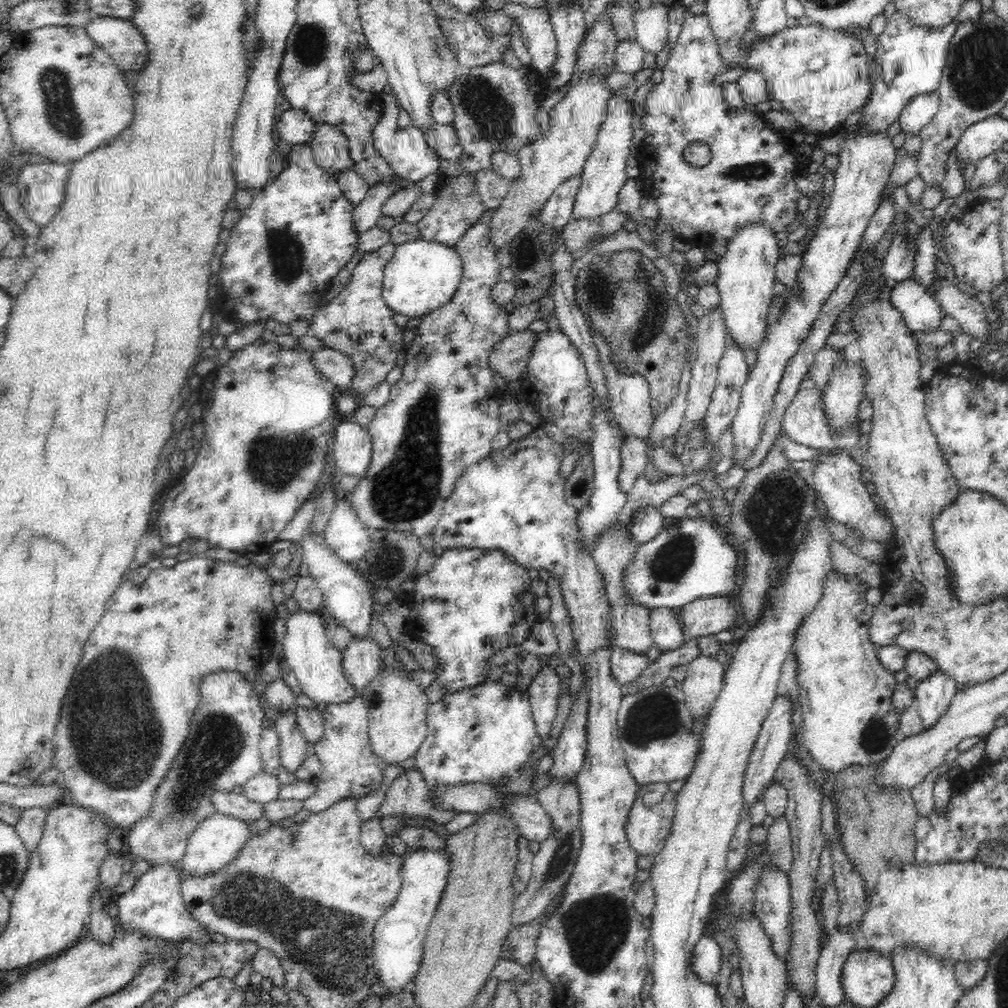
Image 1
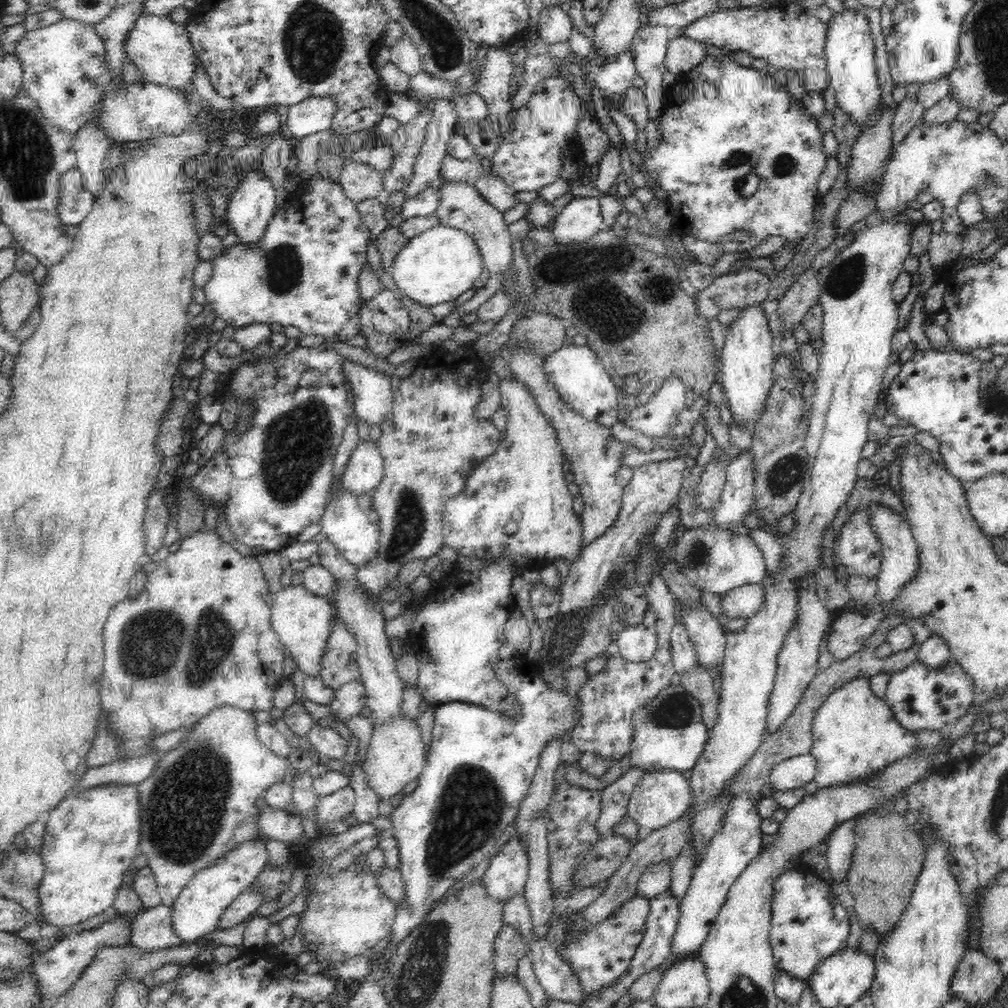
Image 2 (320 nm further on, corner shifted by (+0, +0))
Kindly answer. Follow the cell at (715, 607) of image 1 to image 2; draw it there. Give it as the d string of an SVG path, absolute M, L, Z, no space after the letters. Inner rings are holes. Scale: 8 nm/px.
M744 585L730 592L724 593L721 598L722 614L729 620L732 618L750 618L763 608L765 603L764 585Z

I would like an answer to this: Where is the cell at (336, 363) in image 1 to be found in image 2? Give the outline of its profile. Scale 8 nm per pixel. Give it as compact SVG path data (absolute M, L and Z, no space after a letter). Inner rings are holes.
M344 359L344 377L352 386L354 410L364 424L381 425L392 411L394 388L380 371Z

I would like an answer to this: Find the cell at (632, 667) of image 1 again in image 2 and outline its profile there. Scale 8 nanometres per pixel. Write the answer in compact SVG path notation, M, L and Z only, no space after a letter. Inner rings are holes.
M644 624L632 626L622 630L616 636L624 663L642 663L654 656L658 649L658 638L655 630L646 628Z

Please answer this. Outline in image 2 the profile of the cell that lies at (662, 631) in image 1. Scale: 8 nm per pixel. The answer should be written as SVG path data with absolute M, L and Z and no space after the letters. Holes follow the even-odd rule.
M679 619L671 631L671 657L674 669L679 676L699 667L694 644Z

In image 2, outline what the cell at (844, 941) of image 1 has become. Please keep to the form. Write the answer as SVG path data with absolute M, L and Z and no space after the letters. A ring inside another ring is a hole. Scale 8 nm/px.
M849 818L841 822L830 835L827 836L826 858L830 875L838 884L847 881L848 871L852 862L855 844L856 818Z

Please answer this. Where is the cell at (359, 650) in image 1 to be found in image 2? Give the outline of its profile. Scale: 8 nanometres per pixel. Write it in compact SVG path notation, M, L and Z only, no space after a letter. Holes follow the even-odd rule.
M361 680L340 686L329 704L333 720L344 723L345 720L350 720L356 714L360 715L360 710L364 708L366 699L365 688Z

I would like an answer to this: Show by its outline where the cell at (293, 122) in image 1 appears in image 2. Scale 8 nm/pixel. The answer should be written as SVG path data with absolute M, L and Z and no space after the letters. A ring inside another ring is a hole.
M311 96L310 98L292 105L288 109L288 129L293 135L293 142L306 138L316 132L332 130L334 114L336 114L336 101L332 97Z

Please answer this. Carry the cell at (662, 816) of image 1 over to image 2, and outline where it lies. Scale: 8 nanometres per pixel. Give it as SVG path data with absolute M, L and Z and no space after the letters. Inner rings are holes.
M670 769L645 772L631 794L627 815L636 821L643 833L650 833L678 820L690 808L690 800L690 781L683 773Z

